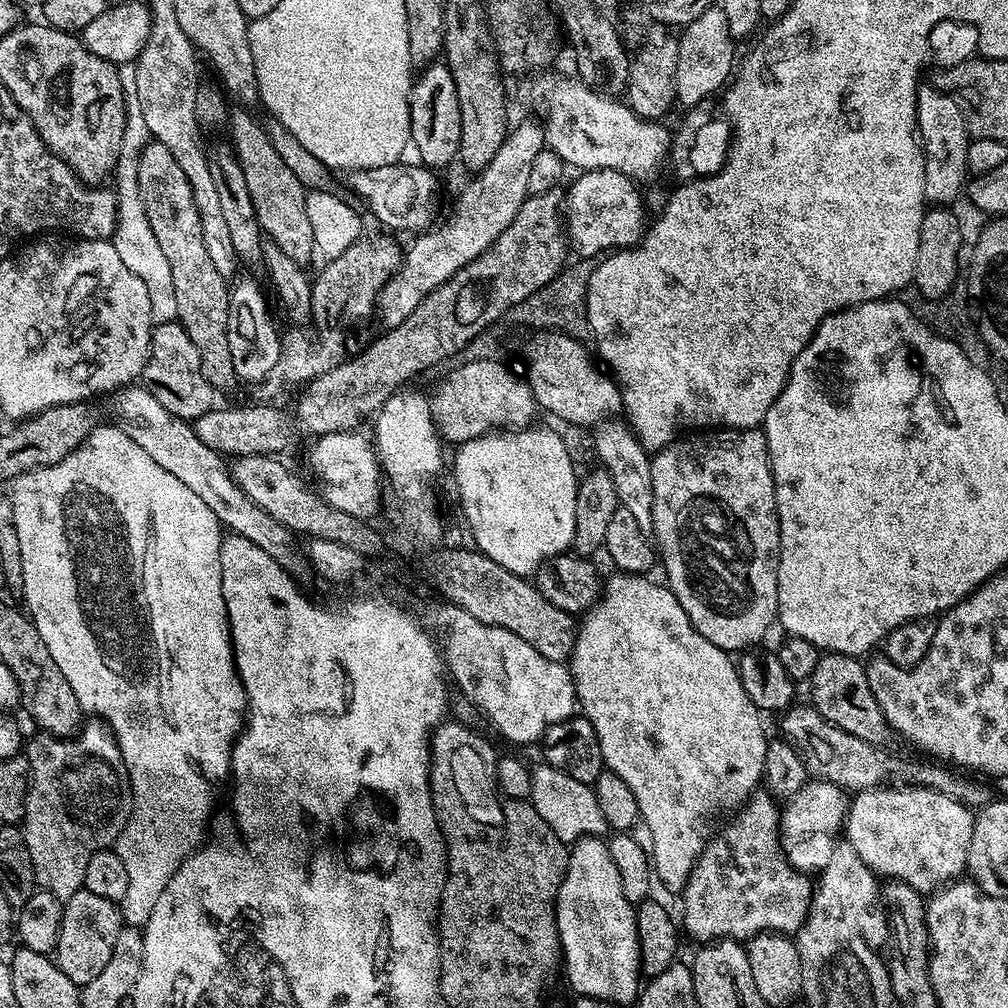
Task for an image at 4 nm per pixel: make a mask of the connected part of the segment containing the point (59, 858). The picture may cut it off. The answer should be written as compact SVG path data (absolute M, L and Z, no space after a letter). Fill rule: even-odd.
M92 719L96 720L90 721L89 724L87 721L71 738L51 734L36 734L40 736L34 737L29 744L28 741L26 744L26 755L30 762L32 778L28 786L28 805L24 808L22 831L26 838L26 846L30 850L30 858L34 862L34 874L36 875L37 885L43 891L54 894L61 902L69 900L71 896L78 894L84 888L86 868L90 866L92 856L101 850L111 849L118 837L120 837L120 832L127 826L128 820L132 816L132 779L128 777L128 767L124 761L122 750L118 746L113 729L103 719Z

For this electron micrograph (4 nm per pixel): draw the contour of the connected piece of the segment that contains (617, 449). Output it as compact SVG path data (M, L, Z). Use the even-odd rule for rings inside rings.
M609 418L595 425L596 456L599 463L607 469L614 478L614 488L618 490L620 507L630 510L630 514L647 533L652 532L654 522L654 482L650 478L652 465L650 454L640 445L635 432L627 423L614 418Z

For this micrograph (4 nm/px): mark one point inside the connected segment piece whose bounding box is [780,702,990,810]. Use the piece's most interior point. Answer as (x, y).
(829, 754)

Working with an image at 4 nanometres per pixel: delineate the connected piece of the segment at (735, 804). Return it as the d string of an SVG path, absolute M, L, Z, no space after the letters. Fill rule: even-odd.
M615 575L609 580L607 577L600 599L587 612L583 613L582 619L579 621L576 643L570 657L570 671L572 679L576 682L579 707L582 709L583 715L587 716L596 728L598 742L602 746L605 769L618 774L618 778L622 778L622 782L626 782L626 786L630 786L630 790L634 790L640 810L640 820L648 827L648 832L652 835L650 863L654 869L655 879L659 883L661 880L670 891L680 894L683 893L698 858L704 853L704 848L713 835L714 828L708 824L715 822L716 812L718 815L724 816L728 811L731 813L733 810L739 809L744 801L757 791L764 775L768 736L765 736L762 728L763 715L754 701L746 694L735 661L731 660L718 645L708 640L703 631L692 625L686 610L682 610L678 598L672 593L671 588L663 583L655 584L654 581L648 580L652 578L647 575Z

